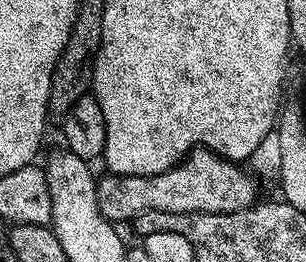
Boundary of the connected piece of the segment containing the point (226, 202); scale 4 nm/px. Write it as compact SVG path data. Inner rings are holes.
M203 148L191 151L187 157L166 172L146 176L105 173L103 177L96 184L98 208L106 221L113 224L131 223L132 219L142 212L175 214L238 212L248 209L257 201L257 179L243 165L230 162L227 158Z

